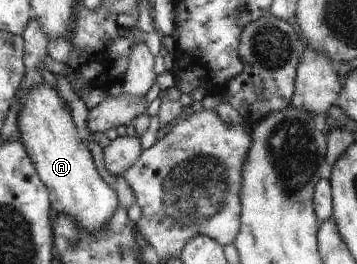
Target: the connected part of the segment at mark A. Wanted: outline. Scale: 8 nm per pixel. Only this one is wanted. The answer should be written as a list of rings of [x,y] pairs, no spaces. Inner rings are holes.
[[[40,83],[31,91],[23,94],[17,110],[19,140],[25,146],[28,158],[34,163],[36,172],[40,180],[47,186],[51,207],[57,210],[57,214],[66,213],[70,215],[78,224],[79,229],[85,233],[99,233],[113,217],[118,199],[115,190],[110,188],[98,175],[92,153],[87,147],[87,143],[80,139],[78,126],[74,124],[71,117],[71,109],[59,92],[50,87],[47,83]]]

